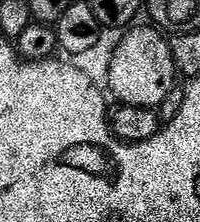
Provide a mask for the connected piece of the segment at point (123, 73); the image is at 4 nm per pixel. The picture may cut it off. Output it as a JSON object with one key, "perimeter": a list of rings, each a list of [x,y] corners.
{"perimeter":[[[134,25],[125,32],[126,35],[114,47],[114,56],[110,59],[110,91],[109,94],[115,95],[119,104],[127,107],[152,107],[157,109],[164,101],[164,97],[168,97],[168,93],[175,90],[176,76],[178,70],[172,61],[172,49],[170,48],[170,39],[167,38],[161,30],[155,29],[153,26],[138,27]]]}

